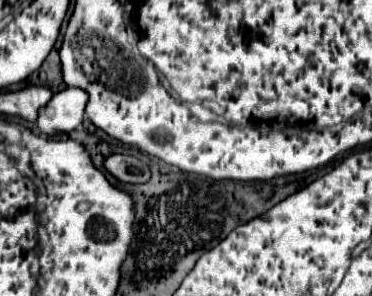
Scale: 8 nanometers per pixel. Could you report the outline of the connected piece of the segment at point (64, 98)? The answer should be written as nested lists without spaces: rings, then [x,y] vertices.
[[[65,88],[63,92],[57,92],[47,104],[47,108],[43,108],[39,114],[39,130],[49,136],[75,130],[85,118],[87,100],[89,94],[81,88]]]

